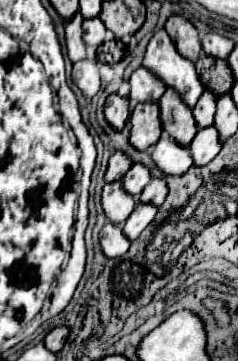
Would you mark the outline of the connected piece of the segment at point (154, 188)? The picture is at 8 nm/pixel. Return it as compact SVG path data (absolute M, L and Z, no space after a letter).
M156 178L156 180L152 180L152 182L150 182L150 184L144 188L144 192L142 192L140 200L142 200L142 202L152 202L152 204L160 206L160 204L164 202L166 194L168 194L166 180L162 180L162 178Z

